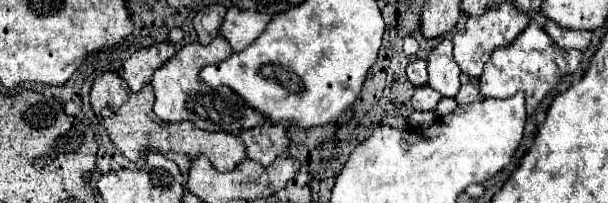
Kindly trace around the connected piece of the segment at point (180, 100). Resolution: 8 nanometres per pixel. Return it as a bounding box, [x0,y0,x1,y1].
[152,35,264,135]

